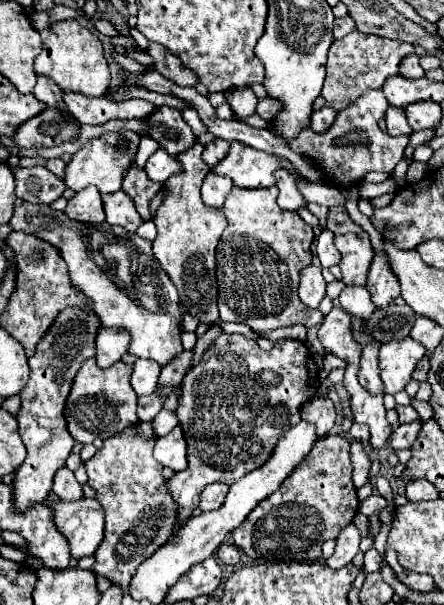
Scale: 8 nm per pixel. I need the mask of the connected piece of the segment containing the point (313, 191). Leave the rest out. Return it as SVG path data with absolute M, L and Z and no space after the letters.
M296 180L298 182L298 188L300 188L300 192L304 194L304 198L308 200L308 202L318 202L318 204L322 204L322 206L326 206L326 208L332 208L332 206L346 206L346 198L344 198L344 194L342 194L342 190L338 190L336 186L328 186L328 184L304 184L304 182L300 182L300 180Z

